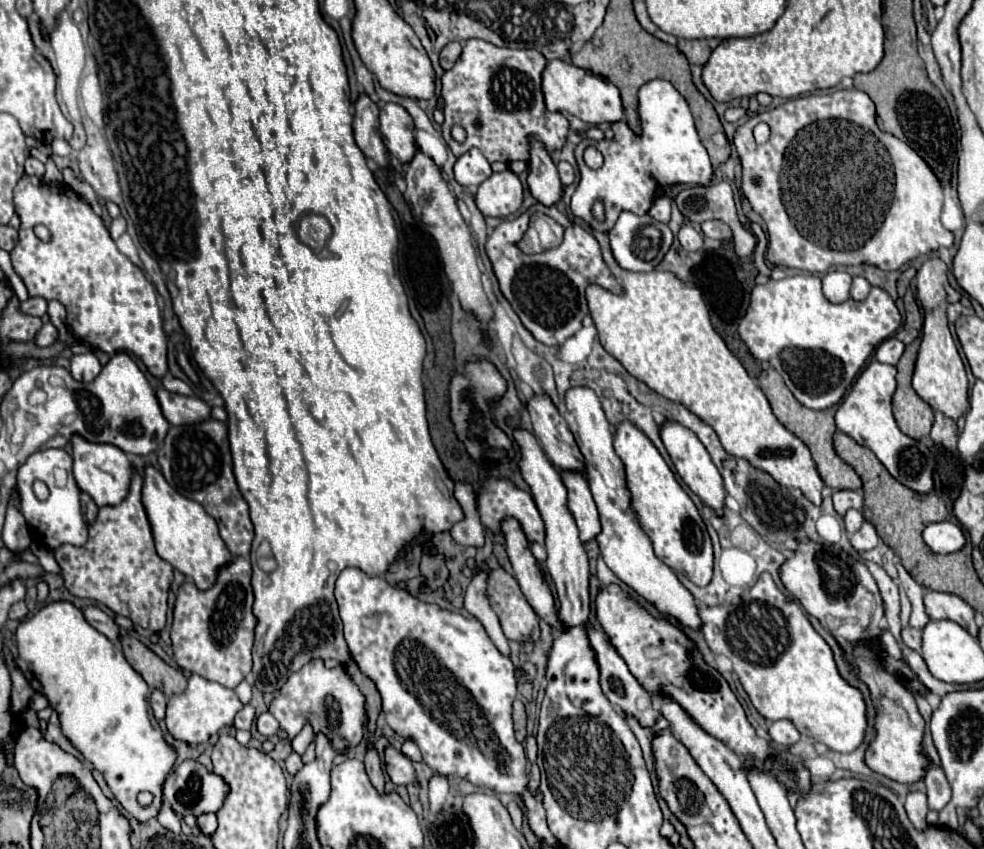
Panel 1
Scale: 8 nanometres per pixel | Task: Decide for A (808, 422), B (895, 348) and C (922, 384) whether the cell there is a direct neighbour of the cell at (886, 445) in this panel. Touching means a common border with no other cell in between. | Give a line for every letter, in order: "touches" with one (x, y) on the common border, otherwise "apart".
A: touches (834, 419)
B: touches (883, 362)
C: apart

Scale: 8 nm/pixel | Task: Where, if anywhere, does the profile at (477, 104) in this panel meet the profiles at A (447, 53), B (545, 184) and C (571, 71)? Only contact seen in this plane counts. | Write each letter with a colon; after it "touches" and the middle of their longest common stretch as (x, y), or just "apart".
A: touches (457, 58)
B: touches (539, 143)
C: touches (543, 93)

